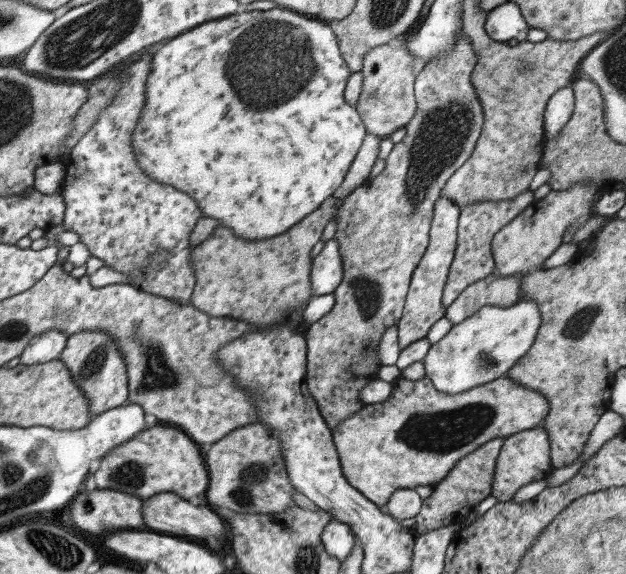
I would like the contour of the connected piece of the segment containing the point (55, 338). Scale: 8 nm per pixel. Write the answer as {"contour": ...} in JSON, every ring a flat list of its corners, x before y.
{"contour":[[54,330,42,332,26,345,22,354,20,354,20,364,25,366,33,366,46,363,52,360,58,360,60,353,64,351,68,343,68,334]]}

